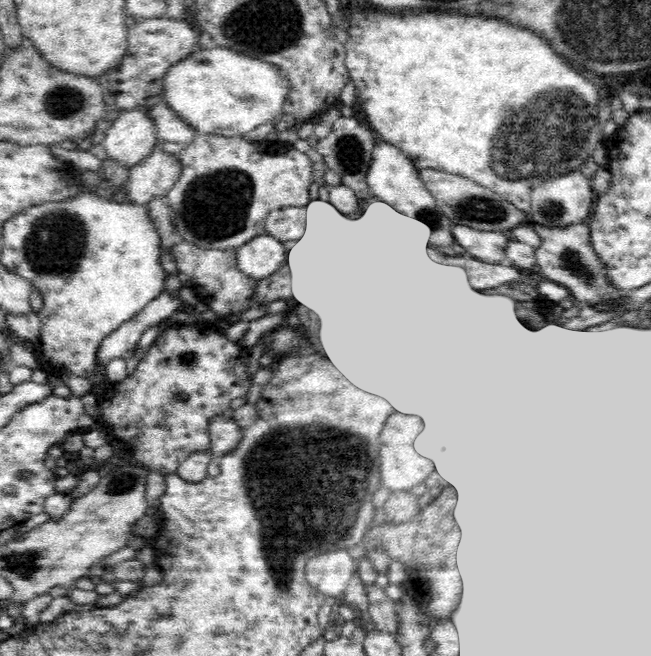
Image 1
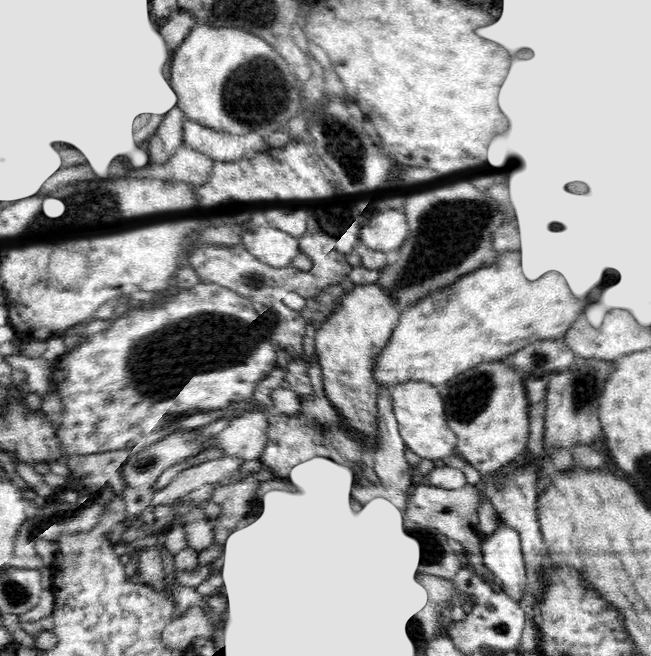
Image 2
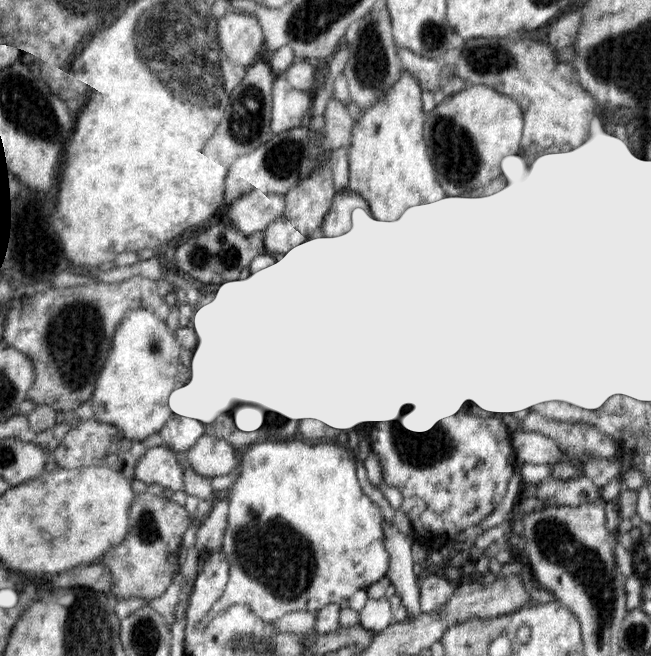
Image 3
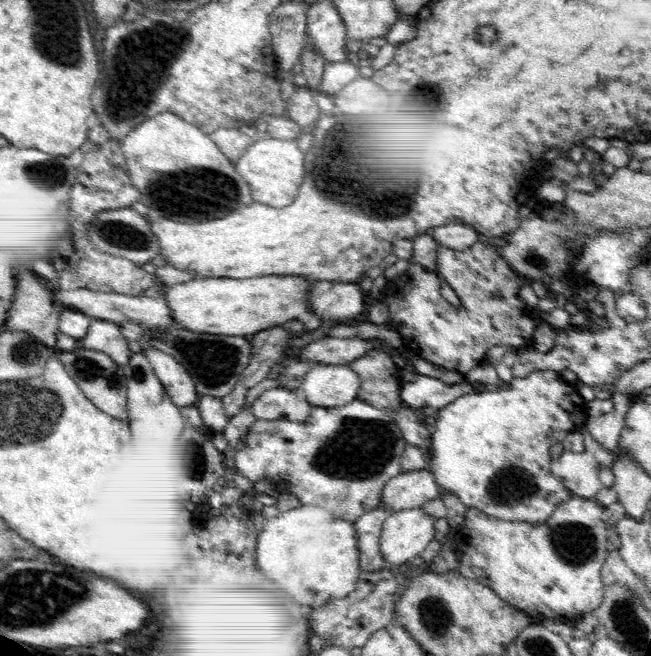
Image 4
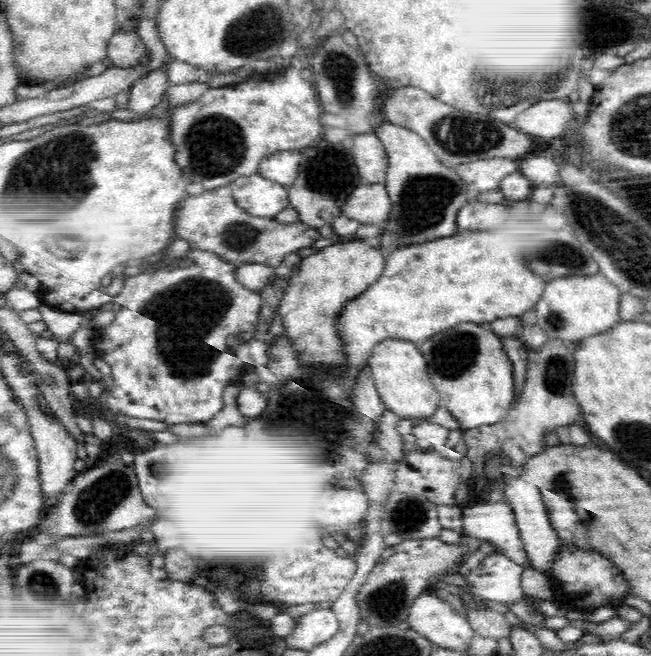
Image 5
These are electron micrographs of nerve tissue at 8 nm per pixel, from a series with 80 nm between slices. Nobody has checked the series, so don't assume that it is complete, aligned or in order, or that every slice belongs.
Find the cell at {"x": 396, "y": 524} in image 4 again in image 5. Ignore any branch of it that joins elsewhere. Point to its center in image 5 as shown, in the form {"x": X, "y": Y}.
{"x": 126, "y": 50}

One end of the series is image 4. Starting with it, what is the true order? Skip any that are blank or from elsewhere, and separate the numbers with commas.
4, 1, 3, 5, 2

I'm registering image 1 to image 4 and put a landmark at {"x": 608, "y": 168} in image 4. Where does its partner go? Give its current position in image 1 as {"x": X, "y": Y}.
{"x": 81, "y": 587}

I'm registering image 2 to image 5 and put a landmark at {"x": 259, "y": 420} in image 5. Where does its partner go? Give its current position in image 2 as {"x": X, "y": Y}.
{"x": 282, "y": 413}

